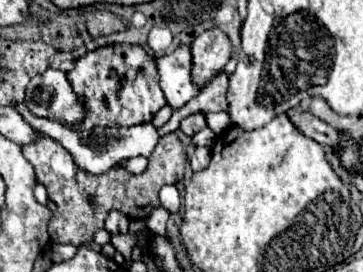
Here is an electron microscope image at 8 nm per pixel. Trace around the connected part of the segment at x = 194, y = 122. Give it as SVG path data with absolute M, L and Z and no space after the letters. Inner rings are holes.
M204 112L190 114L190 116L186 116L186 118L182 120L182 124L180 124L182 132L188 134L188 136L194 136L194 134L196 134L198 130L202 130L204 126L206 126L206 114L204 114Z

